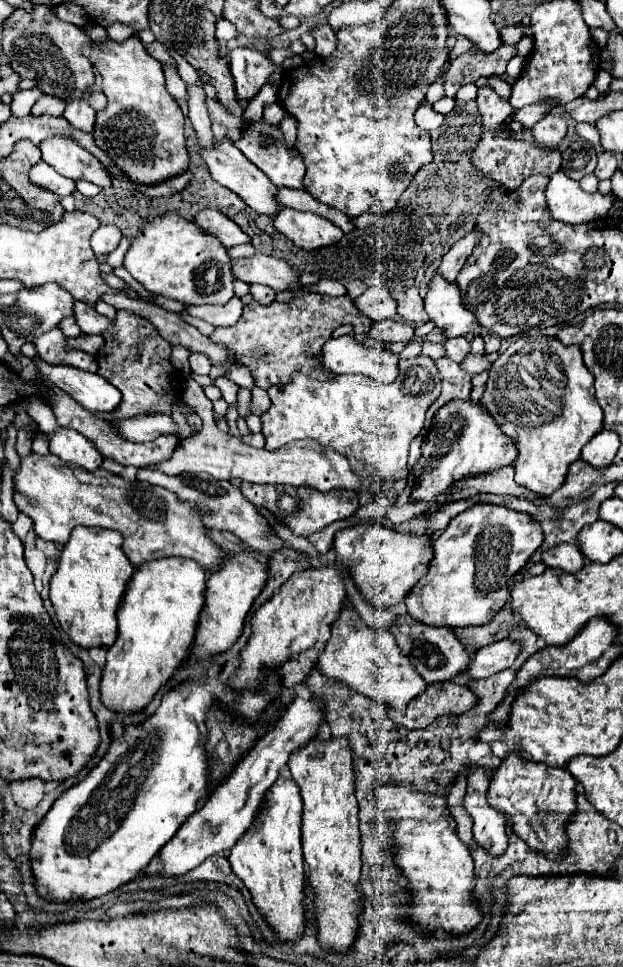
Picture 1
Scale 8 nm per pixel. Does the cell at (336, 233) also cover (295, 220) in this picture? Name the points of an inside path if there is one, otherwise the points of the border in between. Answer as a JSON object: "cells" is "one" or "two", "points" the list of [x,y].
{"cells":"one","points":[[316,227]]}

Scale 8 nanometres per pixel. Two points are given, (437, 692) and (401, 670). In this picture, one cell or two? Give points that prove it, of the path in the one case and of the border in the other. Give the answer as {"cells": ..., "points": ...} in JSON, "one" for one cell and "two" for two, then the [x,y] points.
{"cells":"two","points":[[387,706],[392,706],[404,712],[404,709],[407,709],[407,704],[411,700],[415,700],[417,696],[424,693],[427,689],[427,684]]}

